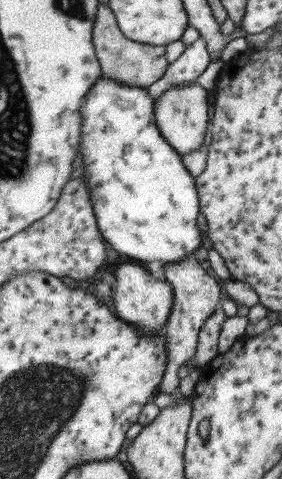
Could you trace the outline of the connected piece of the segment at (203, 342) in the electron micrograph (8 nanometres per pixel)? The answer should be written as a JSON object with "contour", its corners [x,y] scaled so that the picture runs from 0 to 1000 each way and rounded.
{"contour":[[[773,637],[766,647],[752,653],[752,660],[738,662],[730,674],[713,681],[702,699],[699,729],[691,729],[691,741],[684,741],[691,766],[720,766],[755,745],[773,741],[773,699],[798,664],[801,658],[794,649]]]}

